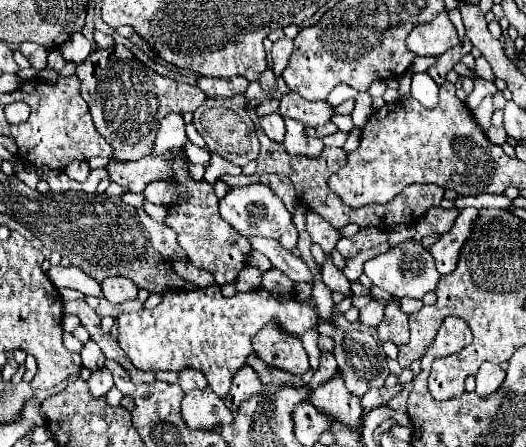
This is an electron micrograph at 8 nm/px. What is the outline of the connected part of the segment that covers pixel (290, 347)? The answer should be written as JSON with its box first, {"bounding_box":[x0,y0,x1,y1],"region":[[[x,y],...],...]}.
{"bounding_box":[253,323,309,377],"region":[[[269,323],[267,327],[263,327],[259,335],[253,339],[253,345],[257,347],[259,357],[269,367],[275,367],[299,377],[309,371],[309,359],[301,345],[301,339],[281,331],[277,323]]]}

